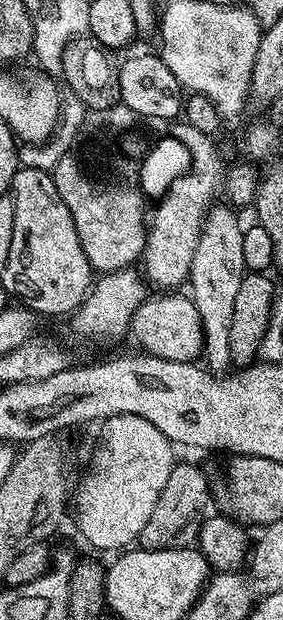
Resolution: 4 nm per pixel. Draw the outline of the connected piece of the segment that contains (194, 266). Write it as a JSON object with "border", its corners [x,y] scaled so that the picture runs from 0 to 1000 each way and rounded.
{"border":[[[742,332],[710,360],[710,374],[689,395],[689,411],[675,415],[675,434],[661,452],[664,474],[710,519],[721,590],[753,602],[813,597],[809,531],[816,524],[816,492],[830,489],[830,471],[845,466],[852,445],[869,442],[866,379],[852,360],[820,332]]]}

